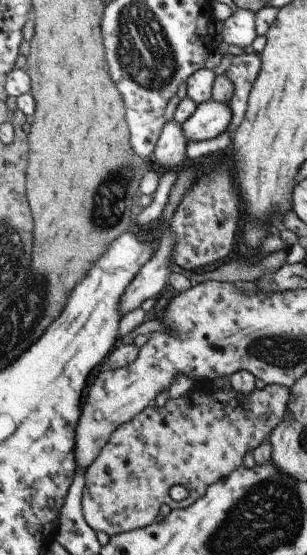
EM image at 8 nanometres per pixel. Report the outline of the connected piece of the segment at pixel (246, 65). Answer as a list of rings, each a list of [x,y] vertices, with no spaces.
[[[248,53],[230,57],[230,65],[224,71],[225,77],[230,81],[233,88],[227,107],[231,119],[227,127],[230,138],[234,135],[234,129],[240,125],[247,107],[247,96],[252,83],[260,70],[258,53]]]

